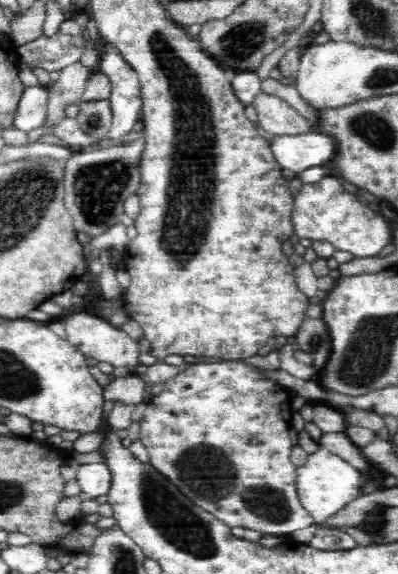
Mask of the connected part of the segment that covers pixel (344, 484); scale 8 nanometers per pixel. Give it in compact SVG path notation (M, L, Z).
M317 446L305 464L296 469L296 489L300 502L315 522L320 522L355 501L362 494L362 487L361 475L352 465L322 446Z

